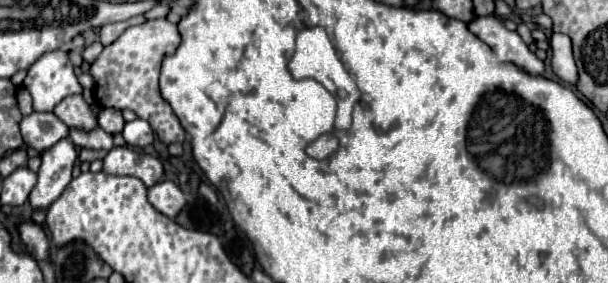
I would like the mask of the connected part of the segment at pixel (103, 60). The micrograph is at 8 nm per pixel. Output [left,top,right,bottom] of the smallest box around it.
[90,19,184,145]

